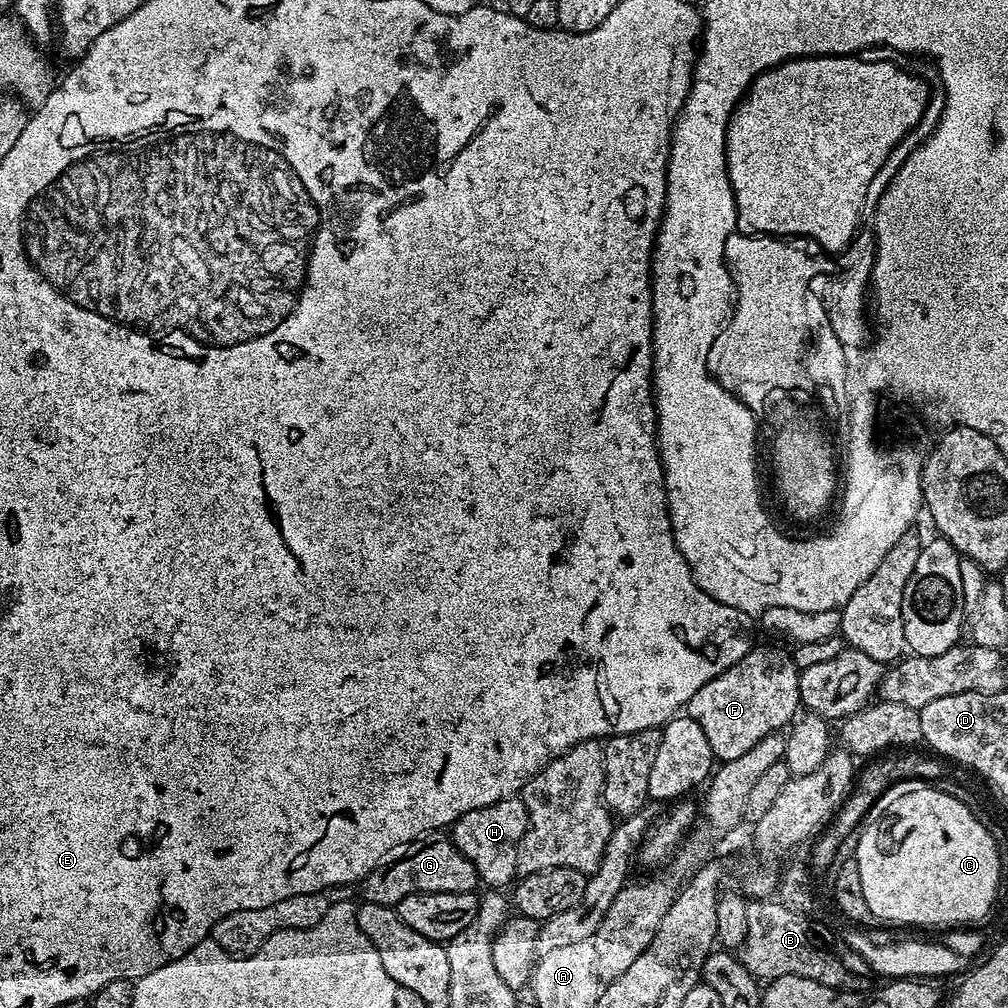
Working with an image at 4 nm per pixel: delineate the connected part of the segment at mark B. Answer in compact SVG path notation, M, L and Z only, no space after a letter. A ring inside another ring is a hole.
M757 899L748 904L742 963L760 982L771 982L783 976L801 976L810 978L827 988L835 988L841 994L864 994L860 992L866 991L868 987L870 987L869 989L873 987L871 980L873 977L870 975L867 962L856 952L851 951L837 937L835 940L826 928L823 923L815 923L798 914L792 914L789 910L784 910L775 899Z

